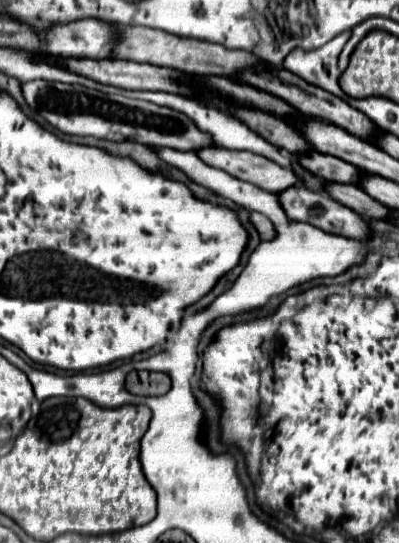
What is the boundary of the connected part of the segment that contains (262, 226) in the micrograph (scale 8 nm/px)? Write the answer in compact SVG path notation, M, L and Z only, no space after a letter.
M250 211L250 223L254 225L254 229L258 231L260 239L272 239L274 237L274 229L272 229L272 223L262 215L262 213L254 213Z

